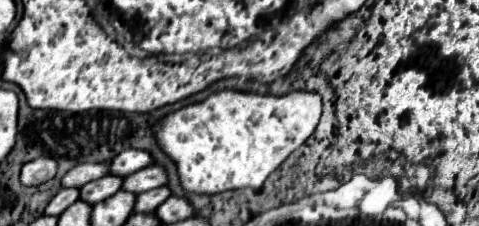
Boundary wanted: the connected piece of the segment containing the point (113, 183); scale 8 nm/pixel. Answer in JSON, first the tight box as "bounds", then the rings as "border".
{"bounds":[80,174,122,204],"border":[[[108,174],[104,178],[98,178],[98,180],[92,180],[88,184],[84,184],[80,188],[80,200],[86,200],[88,204],[98,204],[106,198],[110,198],[112,194],[116,194],[120,188],[122,188],[122,180],[120,176],[114,176],[114,174]]]}

